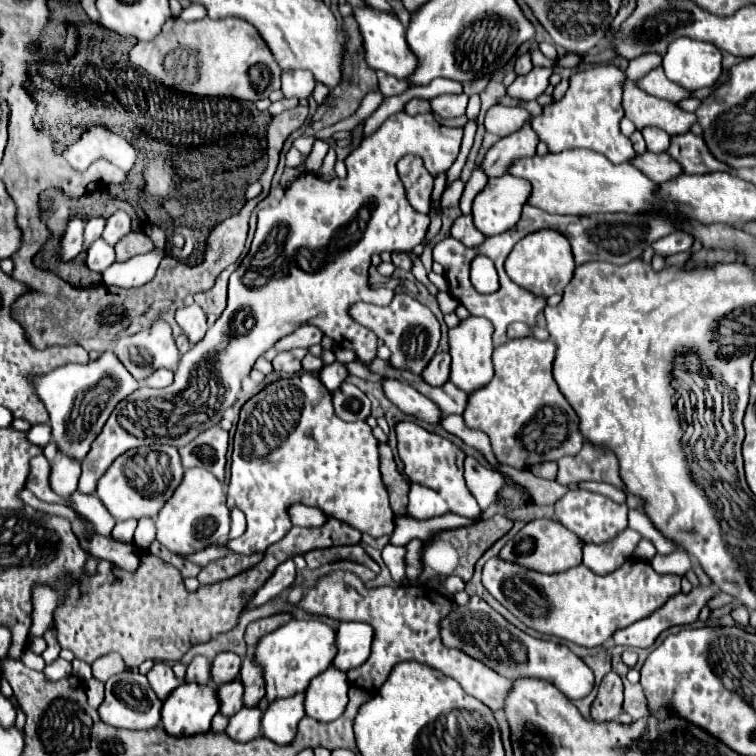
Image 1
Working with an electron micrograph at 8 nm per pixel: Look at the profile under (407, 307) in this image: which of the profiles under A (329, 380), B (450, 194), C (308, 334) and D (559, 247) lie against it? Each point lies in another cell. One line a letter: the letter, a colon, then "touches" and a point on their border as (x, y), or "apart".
A: apart
B: apart
C: apart
D: apart

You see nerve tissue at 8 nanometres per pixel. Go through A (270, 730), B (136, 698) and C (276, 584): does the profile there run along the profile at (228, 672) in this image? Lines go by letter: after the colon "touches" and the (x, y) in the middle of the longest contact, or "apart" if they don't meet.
A: apart
B: apart
C: apart

